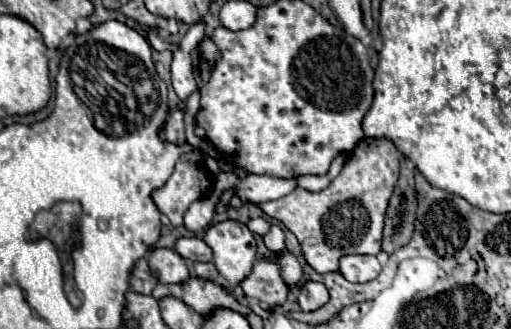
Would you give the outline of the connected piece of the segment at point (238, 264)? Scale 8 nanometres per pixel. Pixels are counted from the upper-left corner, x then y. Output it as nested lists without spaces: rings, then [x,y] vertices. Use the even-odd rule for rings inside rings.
[[[237,220],[211,224],[203,240],[213,250],[215,268],[227,282],[239,284],[251,272],[255,262],[255,238],[245,224]]]

